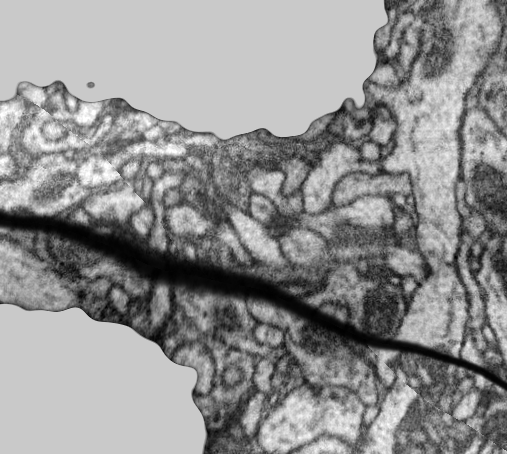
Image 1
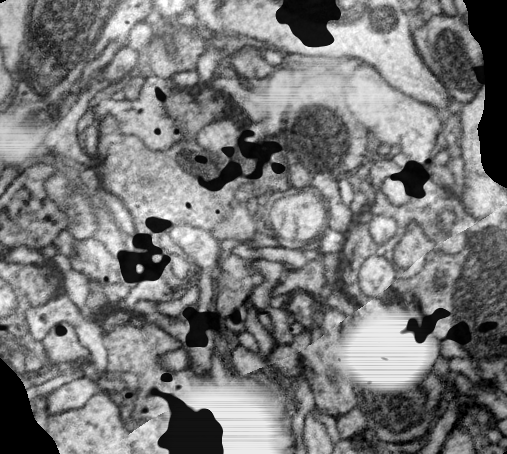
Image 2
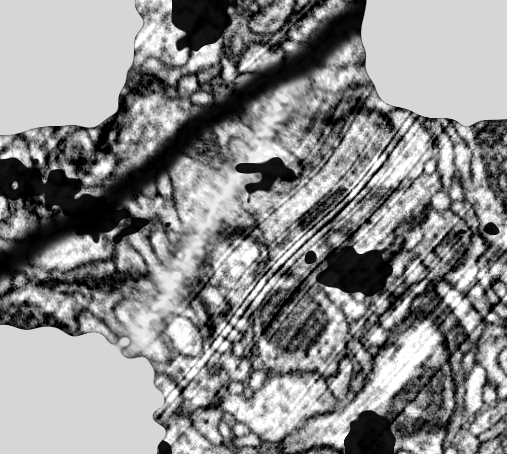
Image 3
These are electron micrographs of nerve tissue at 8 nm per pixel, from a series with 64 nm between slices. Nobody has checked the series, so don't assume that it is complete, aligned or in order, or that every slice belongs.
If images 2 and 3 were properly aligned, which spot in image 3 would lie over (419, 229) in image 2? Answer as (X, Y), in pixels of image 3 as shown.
(167, 367)

